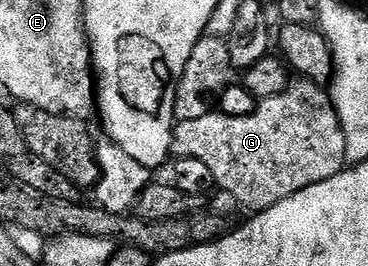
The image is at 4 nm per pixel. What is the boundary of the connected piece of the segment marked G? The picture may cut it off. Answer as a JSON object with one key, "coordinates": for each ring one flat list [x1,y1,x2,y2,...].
{"coordinates":[[284,88,272,98,264,98,251,114,230,118,222,112,208,112,197,120,176,121,175,131,169,134,169,150,174,157,199,160,211,173,211,181,220,186,235,202,240,202,252,215,289,200,297,192,321,180,329,180,344,169,344,136,332,111,319,107,319,102,307,90]]}

